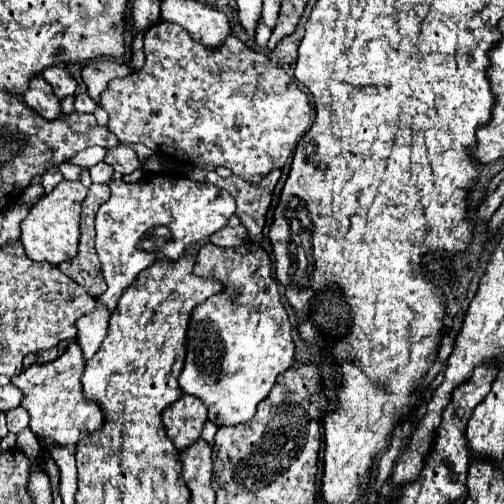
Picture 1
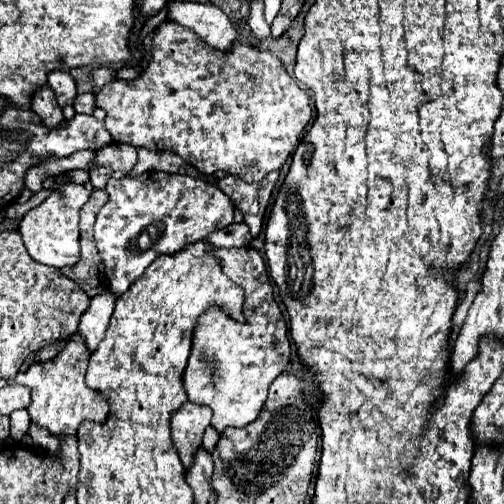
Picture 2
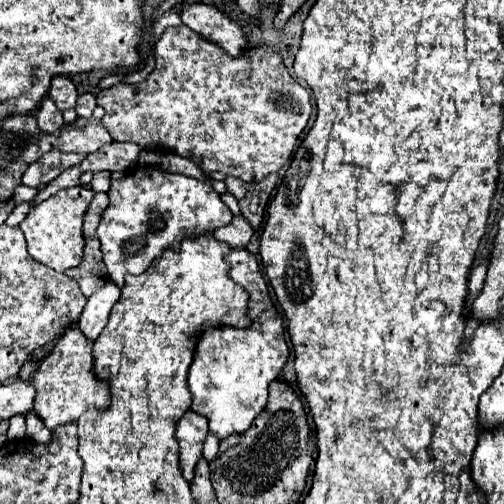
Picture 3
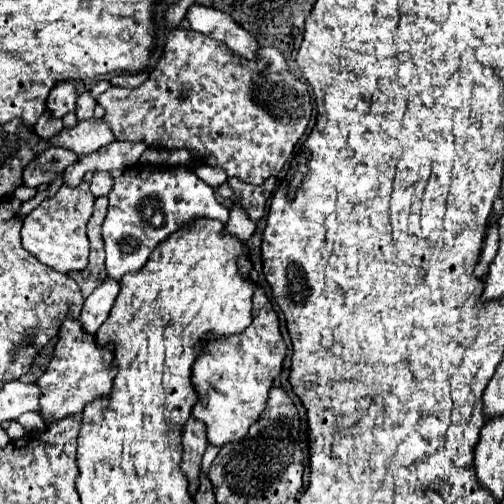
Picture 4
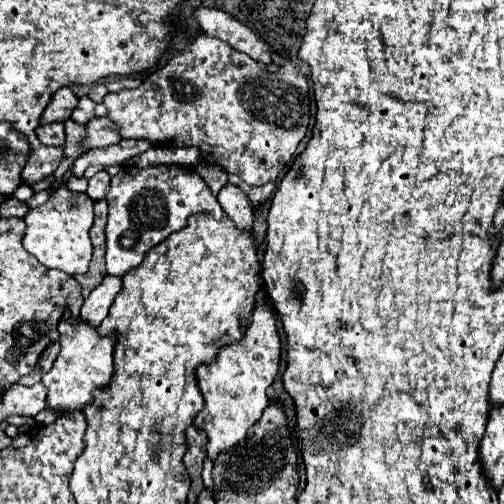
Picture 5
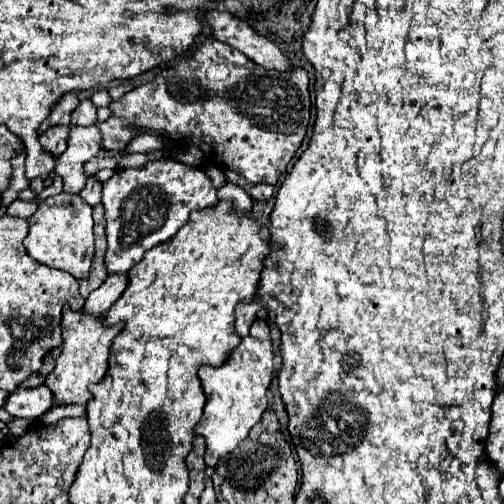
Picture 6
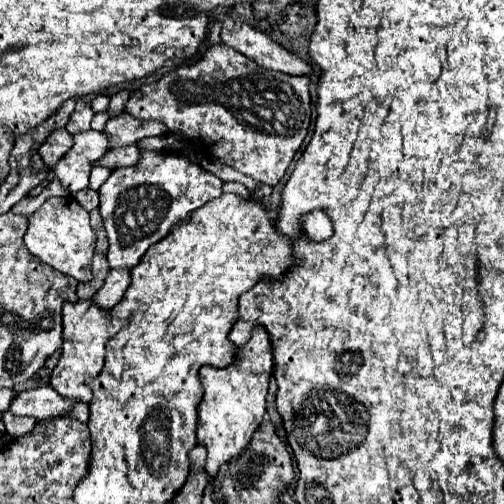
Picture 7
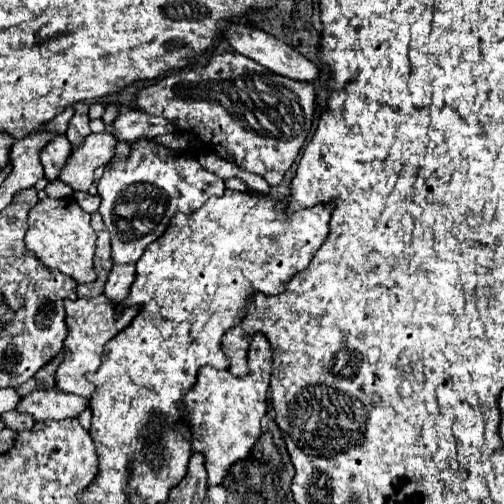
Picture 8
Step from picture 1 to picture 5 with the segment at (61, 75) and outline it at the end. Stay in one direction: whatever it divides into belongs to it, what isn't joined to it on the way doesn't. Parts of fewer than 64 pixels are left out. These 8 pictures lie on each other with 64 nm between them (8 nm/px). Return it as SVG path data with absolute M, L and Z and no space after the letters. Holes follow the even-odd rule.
M60 88L52 102L48 104L48 108L42 114L42 124L50 124L50 122L64 122L70 118L72 110L76 108L78 98L74 96L74 92L70 88Z

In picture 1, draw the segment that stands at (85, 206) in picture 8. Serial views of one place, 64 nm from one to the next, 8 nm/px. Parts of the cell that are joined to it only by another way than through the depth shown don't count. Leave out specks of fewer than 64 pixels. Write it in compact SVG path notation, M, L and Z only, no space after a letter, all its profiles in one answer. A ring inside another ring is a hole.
M100 162L100 164L96 164L96 166L90 168L90 178L92 178L92 182L96 182L96 184L108 182L108 180L112 178L112 174L114 174L114 170L112 170L106 162Z

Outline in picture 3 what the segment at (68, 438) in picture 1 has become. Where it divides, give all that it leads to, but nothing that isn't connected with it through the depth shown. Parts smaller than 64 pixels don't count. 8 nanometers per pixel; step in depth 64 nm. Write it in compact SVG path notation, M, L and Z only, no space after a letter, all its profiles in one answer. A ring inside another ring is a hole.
M68 328L64 338L56 342L52 352L40 362L38 372L30 380L36 388L36 402L34 412L42 418L48 428L56 428L60 424L68 424L78 420L88 408L108 408L110 402L110 388L108 380L102 380L94 374L94 356L92 356L92 342L78 328Z

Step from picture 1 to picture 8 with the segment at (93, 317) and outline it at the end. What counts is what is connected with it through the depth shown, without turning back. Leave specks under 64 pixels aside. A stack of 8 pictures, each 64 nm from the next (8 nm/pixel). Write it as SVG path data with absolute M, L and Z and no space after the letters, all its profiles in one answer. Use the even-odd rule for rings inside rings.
M114 264L104 294L112 304L120 304L128 296L132 282L134 282L134 264L120 264L120 266Z

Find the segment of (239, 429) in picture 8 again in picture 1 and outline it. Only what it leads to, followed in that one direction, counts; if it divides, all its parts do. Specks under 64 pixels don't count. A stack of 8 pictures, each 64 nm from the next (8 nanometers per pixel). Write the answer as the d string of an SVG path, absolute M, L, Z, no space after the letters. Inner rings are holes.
M208 242L198 250L194 272L226 282L228 290L194 310L180 386L208 406L208 418L216 426L246 424L254 418L256 406L268 396L276 378L294 360L294 330L272 276L271 255L252 242L238 248L220 248Z

